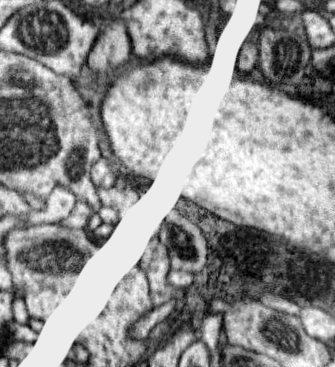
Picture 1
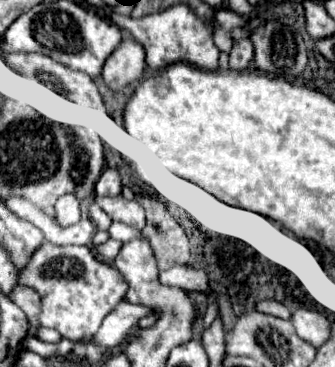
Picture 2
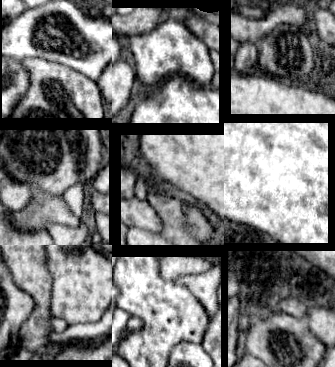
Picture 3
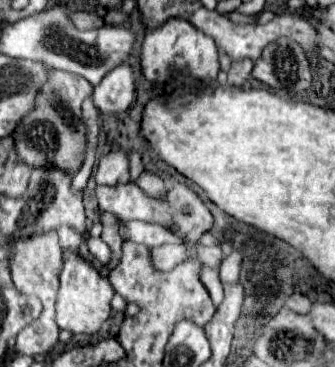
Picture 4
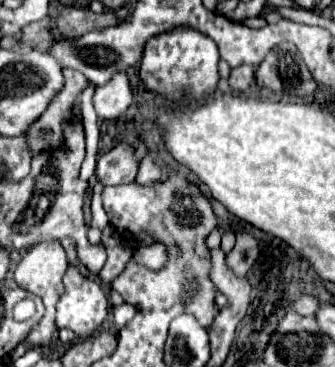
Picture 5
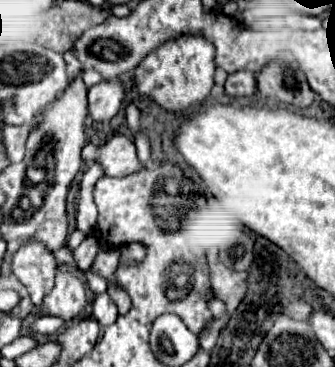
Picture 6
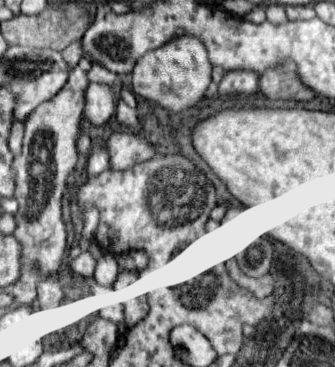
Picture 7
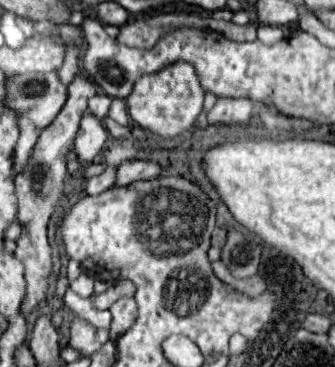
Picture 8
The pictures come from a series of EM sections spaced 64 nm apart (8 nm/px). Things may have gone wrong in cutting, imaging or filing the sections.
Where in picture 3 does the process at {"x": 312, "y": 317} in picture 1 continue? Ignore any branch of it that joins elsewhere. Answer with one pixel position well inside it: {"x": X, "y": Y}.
{"x": 327, "y": 325}

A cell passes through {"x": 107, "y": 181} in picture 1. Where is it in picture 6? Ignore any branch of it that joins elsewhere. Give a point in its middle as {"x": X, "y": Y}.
{"x": 119, "y": 158}

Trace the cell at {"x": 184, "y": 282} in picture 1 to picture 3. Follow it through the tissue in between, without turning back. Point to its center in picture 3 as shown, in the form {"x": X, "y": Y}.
{"x": 204, "y": 286}

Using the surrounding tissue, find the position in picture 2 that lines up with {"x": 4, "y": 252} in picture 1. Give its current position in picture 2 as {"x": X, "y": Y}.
{"x": 9, "y": 267}

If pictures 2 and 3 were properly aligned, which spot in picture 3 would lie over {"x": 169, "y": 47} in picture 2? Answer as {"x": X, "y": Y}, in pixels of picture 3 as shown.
{"x": 163, "y": 57}

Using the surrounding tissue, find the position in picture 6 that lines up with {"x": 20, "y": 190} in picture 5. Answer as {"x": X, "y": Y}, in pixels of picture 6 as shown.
{"x": 12, "y": 180}

